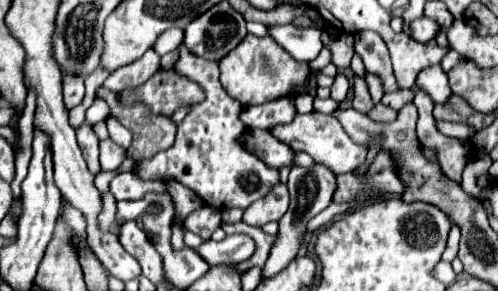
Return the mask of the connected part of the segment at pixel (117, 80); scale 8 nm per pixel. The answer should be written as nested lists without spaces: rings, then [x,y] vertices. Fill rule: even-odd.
[[[148,49],[138,61],[116,69],[116,71],[102,83],[102,87],[110,89],[110,91],[134,89],[134,87],[144,85],[158,69],[160,69],[160,57],[154,53],[154,49]]]

